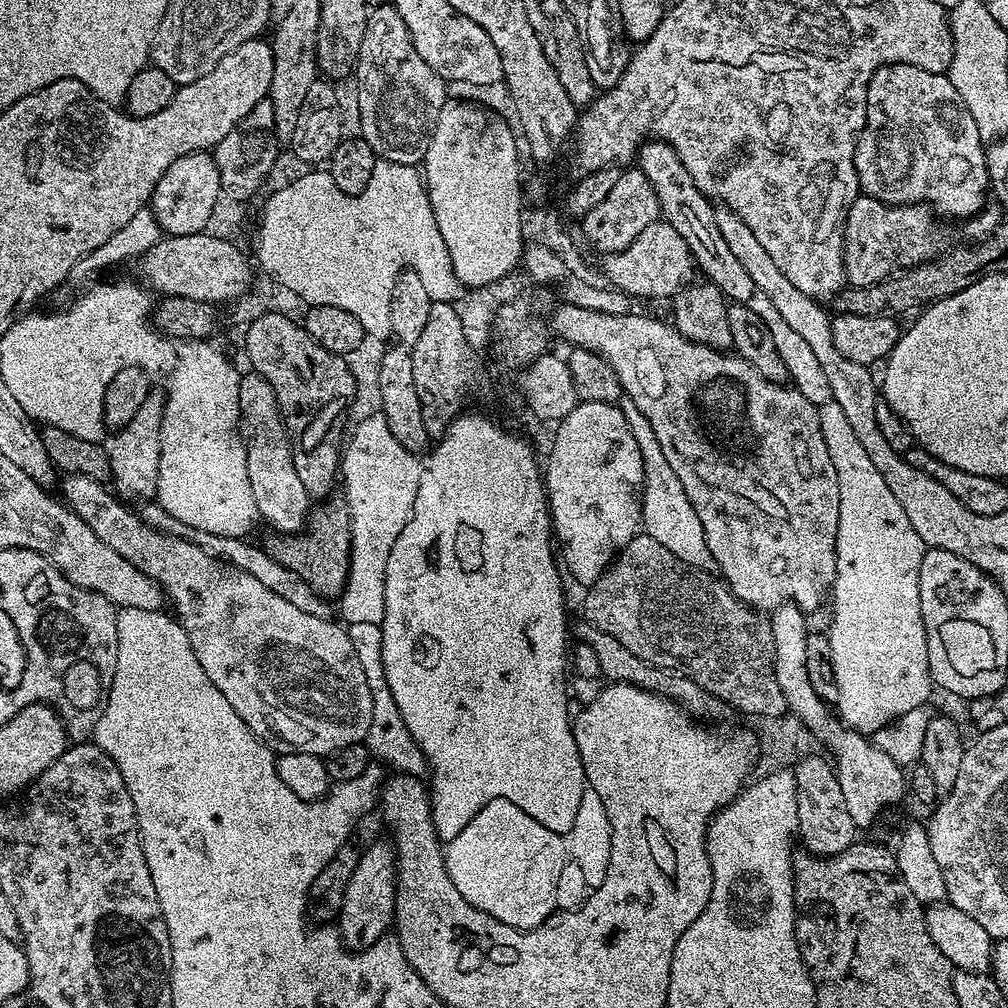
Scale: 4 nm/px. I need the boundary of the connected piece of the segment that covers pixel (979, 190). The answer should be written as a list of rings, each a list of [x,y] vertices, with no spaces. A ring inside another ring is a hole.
[[[910,62],[882,66],[873,74],[872,81],[868,84],[866,122],[864,129],[860,132],[860,137],[856,139],[856,149],[854,150],[854,166],[858,174],[860,191],[863,195],[878,198],[887,204],[924,204],[939,213],[941,217],[964,216],[963,218],[971,218],[985,207],[986,201],[984,199],[989,199],[990,196],[988,167],[984,157],[986,144],[985,141],[980,140],[983,140],[982,133],[978,130],[970,110],[966,110],[966,102],[962,102],[962,98],[958,98],[958,90],[954,90],[954,86],[948,81],[945,73],[922,70]]]

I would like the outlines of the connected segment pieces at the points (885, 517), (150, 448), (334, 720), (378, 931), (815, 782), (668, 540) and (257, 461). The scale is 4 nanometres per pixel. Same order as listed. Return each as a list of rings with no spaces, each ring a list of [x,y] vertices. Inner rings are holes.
[[[828,400],[819,405],[818,426],[822,426],[822,438],[826,438],[830,462],[834,462],[834,470],[838,474],[840,495],[836,577],[830,593],[832,625],[826,628],[830,658],[834,662],[834,678],[838,686],[834,708],[849,728],[861,734],[871,734],[882,730],[882,726],[893,724],[902,714],[925,707],[929,703],[928,695],[934,692],[918,594],[918,578],[926,549],[914,526],[910,526],[906,510],[898,506],[898,498],[894,498],[890,486],[886,486],[882,474],[878,474],[878,469],[870,463],[865,448],[858,443],[854,429],[850,427],[838,402]]]
[[[156,390],[149,391],[146,400],[135,411],[134,418],[130,418],[130,422],[126,422],[126,426],[115,429],[111,433],[112,437],[111,435],[107,437],[110,476],[113,481],[116,479],[115,491],[129,501],[148,502],[156,495],[164,402],[165,397],[161,393],[159,396]]]
[[[71,474],[63,479],[63,503],[78,514],[110,550],[122,554],[126,562],[152,579],[164,591],[167,603],[176,607],[175,615],[186,630],[186,638],[190,638],[190,646],[202,670],[206,670],[206,678],[222,690],[226,702],[234,706],[238,718],[246,722],[256,739],[264,741],[269,749],[276,748],[272,750],[314,754],[321,758],[351,744],[365,743],[370,729],[371,692],[343,623],[298,610],[298,606],[262,586],[254,574],[213,556],[186,538],[171,536],[150,526],[135,511],[131,512],[115,491],[107,492],[101,481]]]
[[[376,840],[368,849],[360,852],[358,866],[350,877],[350,886],[342,898],[342,910],[338,917],[340,938],[345,948],[359,954],[374,942],[389,935],[396,914],[396,850],[391,843]]]
[[[819,753],[803,755],[798,761],[798,766],[793,767],[795,774],[795,790],[798,803],[798,822],[797,835],[802,840],[803,849],[811,852],[813,856],[836,856],[842,850],[846,850],[857,841],[858,829],[856,823],[850,817],[850,810],[847,809],[846,800],[843,797],[841,784],[838,782],[835,767],[821,757]]]
[[[621,395],[618,406],[630,426],[630,434],[634,434],[634,442],[638,442],[638,454],[642,454],[644,496],[640,500],[640,522],[643,535],[654,538],[654,542],[662,542],[674,558],[682,558],[689,568],[715,569],[716,563],[710,554],[710,546],[706,544],[702,522],[698,522],[698,514],[694,514],[694,506],[690,506],[690,498],[686,498],[686,490],[682,482],[678,482],[678,474],[674,474],[670,462],[666,462],[662,455],[662,446],[658,446],[658,437],[650,422],[646,422],[642,410],[638,410],[628,396]]]
[[[245,371],[238,386],[238,410],[240,436],[246,450],[246,474],[250,474],[250,490],[254,490],[256,511],[279,533],[295,534],[308,522],[310,497],[306,486],[302,486],[298,479],[298,470],[294,470],[292,442],[284,429],[284,419],[280,416],[280,407],[270,382],[257,372]]]

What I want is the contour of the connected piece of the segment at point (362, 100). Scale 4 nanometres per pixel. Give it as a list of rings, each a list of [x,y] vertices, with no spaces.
[[[381,3],[379,8],[369,11],[366,34],[362,34],[362,46],[356,59],[355,80],[359,135],[379,159],[419,165],[430,146],[432,131],[446,97],[446,84],[422,62],[422,54],[414,50],[406,24],[391,3]]]

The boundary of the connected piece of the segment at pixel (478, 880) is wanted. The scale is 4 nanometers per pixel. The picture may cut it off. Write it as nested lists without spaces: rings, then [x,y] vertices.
[[[488,796],[472,816],[468,816],[468,824],[454,838],[443,845],[444,865],[450,874],[450,882],[470,906],[490,914],[490,918],[498,918],[506,926],[519,932],[540,932],[540,928],[548,928],[551,920],[564,920],[564,916],[573,913],[558,902],[560,878],[568,866],[576,866],[590,882],[582,882],[582,886],[592,886],[594,890],[603,888],[610,875],[611,840],[614,830],[611,828],[586,828],[584,824],[568,824],[568,828],[551,828],[544,820],[531,813],[517,800],[508,796]]]

